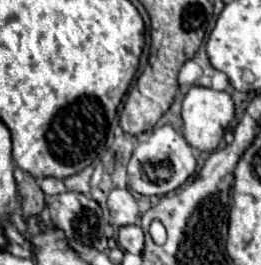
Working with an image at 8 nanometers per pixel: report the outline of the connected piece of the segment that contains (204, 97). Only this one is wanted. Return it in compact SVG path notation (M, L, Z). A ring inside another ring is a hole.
M193 86L183 98L183 108L181 108L183 136L195 150L213 152L219 146L219 142L225 134L225 128L233 120L233 116L235 116L235 106L233 106L233 100L229 98L227 92L217 92L211 88Z

